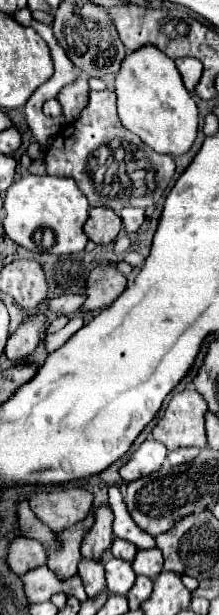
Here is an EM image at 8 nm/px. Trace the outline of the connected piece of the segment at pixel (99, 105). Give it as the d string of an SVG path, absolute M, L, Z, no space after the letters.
M107 89L89 93L89 103L81 111L81 117L67 125L49 145L45 163L49 175L75 179L91 207L109 207L113 211L121 211L123 207L153 207L175 173L173 157L159 155L121 125L115 111L115 93Z

